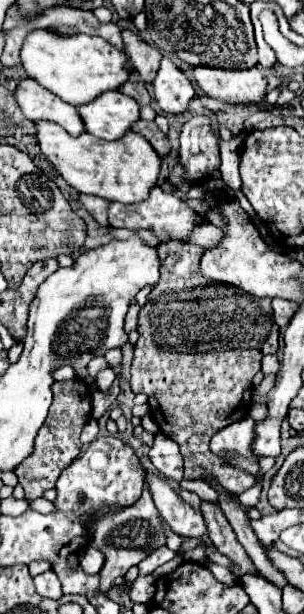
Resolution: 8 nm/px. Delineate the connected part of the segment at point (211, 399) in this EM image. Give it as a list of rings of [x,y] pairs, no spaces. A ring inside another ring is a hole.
[[[172,240],[158,244],[156,252],[160,256],[160,280],[148,294],[146,304],[140,308],[138,316],[140,338],[134,346],[134,362],[130,368],[132,390],[148,394],[148,406],[152,410],[150,414],[158,422],[160,432],[180,444],[180,452],[184,456],[184,480],[210,480],[210,482],[214,480],[228,492],[240,494],[246,488],[252,488],[256,480],[250,474],[240,472],[238,468],[222,462],[220,456],[212,454],[210,438],[226,424],[232,424],[248,416],[252,408],[252,378],[260,372],[262,358],[266,354],[276,354],[278,350],[280,332],[278,324],[272,320],[270,300],[254,298],[244,292],[238,296],[236,288],[204,280],[196,264],[196,260],[200,260],[204,252],[200,246]],[[236,312],[242,316],[240,332],[238,328],[234,328],[238,324]]]

